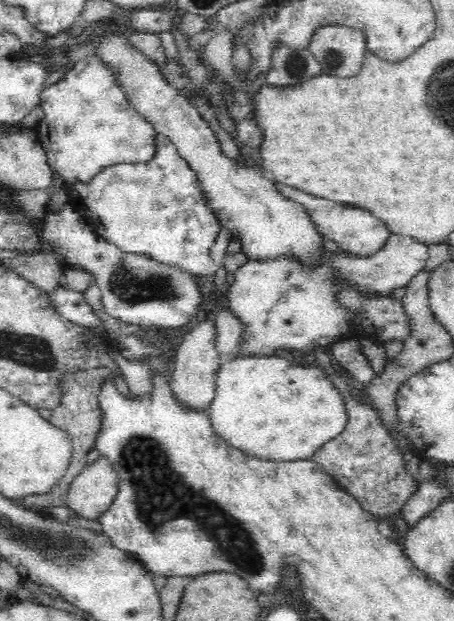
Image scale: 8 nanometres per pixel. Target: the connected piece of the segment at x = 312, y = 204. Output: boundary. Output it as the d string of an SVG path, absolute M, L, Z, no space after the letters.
M275 181L275 186L285 198L301 204L307 210L307 214L311 215L311 221L317 227L322 238L333 240L341 250L347 253L357 257L373 256L373 253L376 253L386 243L388 236L392 233L381 219L373 216L367 210L359 210L359 208L351 208L351 206L345 208L343 204L311 196L308 192L297 190L292 186L285 186L279 181Z

